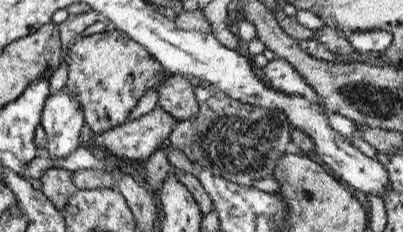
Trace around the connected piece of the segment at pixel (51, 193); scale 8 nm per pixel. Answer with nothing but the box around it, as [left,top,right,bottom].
[39,167,77,211]

